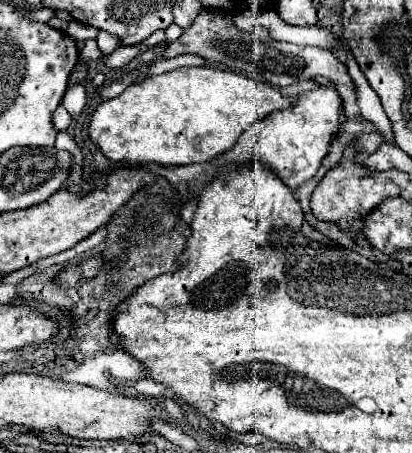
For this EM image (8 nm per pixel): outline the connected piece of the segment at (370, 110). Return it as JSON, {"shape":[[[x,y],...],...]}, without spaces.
{"shape":[[[348,51],[348,63],[346,65],[348,65],[350,77],[358,85],[356,87],[356,95],[358,95],[358,107],[360,107],[362,117],[368,119],[368,121],[372,121],[378,127],[378,131],[384,135],[384,139],[388,143],[394,143],[392,127],[390,127],[390,121],[388,121],[388,117],[386,117],[386,113],[384,113],[382,105],[380,105],[380,99],[378,99],[378,95],[374,91],[370,91],[368,81],[362,75],[362,71],[360,71],[360,67],[358,67],[358,63],[356,63],[356,59],[352,57],[350,51]]]}

